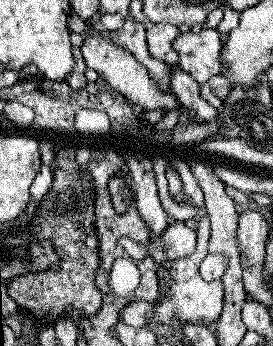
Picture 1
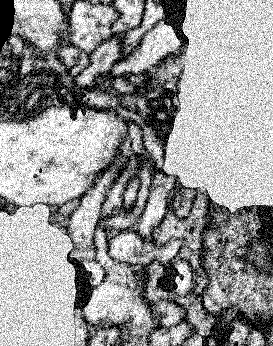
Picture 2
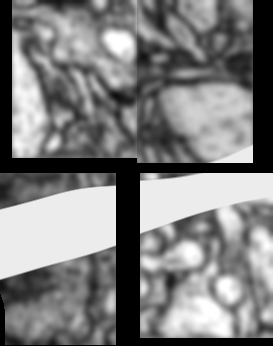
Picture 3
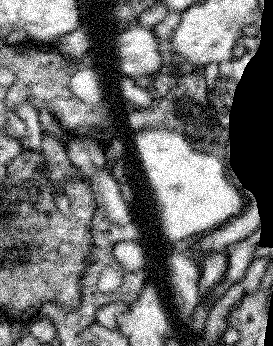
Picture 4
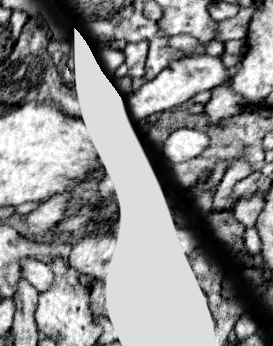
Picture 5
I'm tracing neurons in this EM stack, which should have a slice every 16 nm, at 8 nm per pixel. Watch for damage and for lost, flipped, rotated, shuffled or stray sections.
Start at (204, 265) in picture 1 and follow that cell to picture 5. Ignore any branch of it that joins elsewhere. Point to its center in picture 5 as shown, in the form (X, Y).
(39, 276)

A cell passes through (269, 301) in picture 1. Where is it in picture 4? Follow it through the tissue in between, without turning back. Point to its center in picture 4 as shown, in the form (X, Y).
(179, 277)

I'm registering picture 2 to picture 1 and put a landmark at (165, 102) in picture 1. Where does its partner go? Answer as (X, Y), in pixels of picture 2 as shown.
(124, 68)

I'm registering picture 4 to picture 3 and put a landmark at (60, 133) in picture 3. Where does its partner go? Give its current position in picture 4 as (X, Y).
(4, 167)

